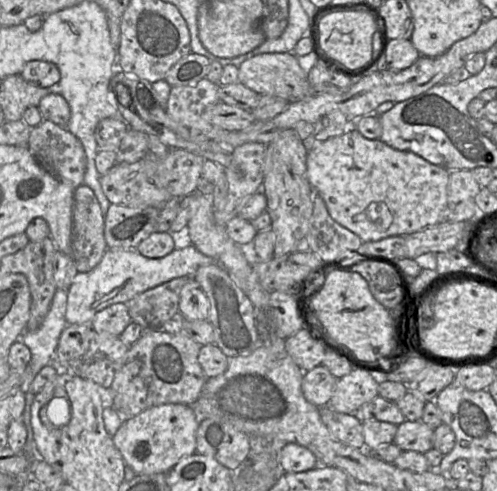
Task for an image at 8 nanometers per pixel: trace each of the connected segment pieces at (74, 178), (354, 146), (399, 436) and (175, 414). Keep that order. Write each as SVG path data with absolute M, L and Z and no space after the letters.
M43 119L30 131L27 147L35 160L49 173L62 182L76 188L84 184L86 154L81 141L65 127Z
M355 127L309 151L306 168L311 187L324 200L332 219L359 236L362 242L407 235L446 220L450 171L413 152L397 150L381 140L367 139Z
M405 421L398 425L393 443L402 451L425 453L433 448L434 430L419 421Z
M164 404L124 420L112 439L125 464L136 475L167 473L183 458L196 453L199 424L191 405Z

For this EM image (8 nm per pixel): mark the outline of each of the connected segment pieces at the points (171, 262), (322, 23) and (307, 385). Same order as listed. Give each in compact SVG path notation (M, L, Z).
M179 240L179 246L161 258L147 258L135 249L108 248L101 261L91 271L77 273L68 289L66 322L68 325L89 324L93 317L105 308L127 303L137 295L179 277L193 277L201 266L215 260L202 254L192 244Z
M336 11L321 16L316 23L316 38L319 50L348 68L364 64L373 47L374 24L372 18L364 12Z
M319 365L304 372L301 385L303 395L317 407L328 406L338 380L325 366Z

